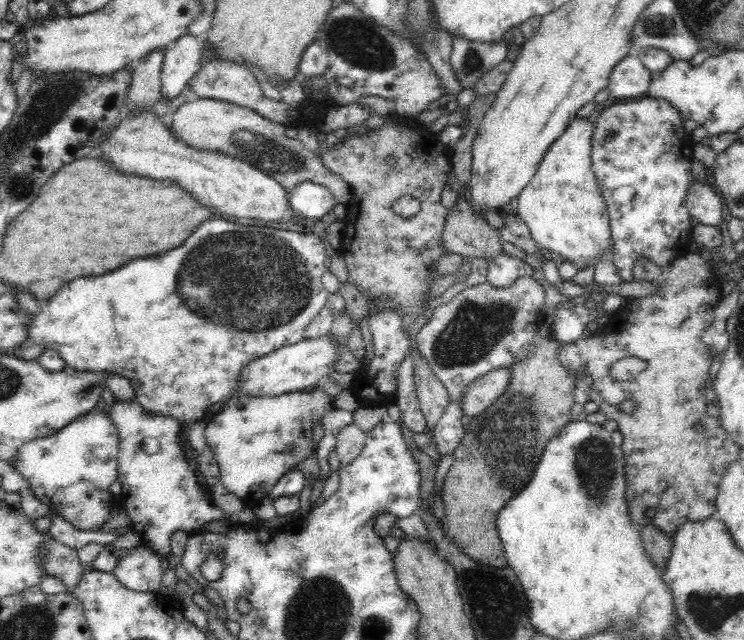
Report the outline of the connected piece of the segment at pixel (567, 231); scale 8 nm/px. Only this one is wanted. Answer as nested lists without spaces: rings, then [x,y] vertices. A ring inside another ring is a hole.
[[[577,117],[570,122],[564,134],[552,142],[552,146],[542,156],[536,175],[526,188],[517,196],[519,217],[528,225],[531,237],[539,248],[551,251],[556,258],[572,262],[579,267],[592,265],[594,258],[600,258],[612,251],[612,235],[610,232],[609,214],[606,201],[593,172],[591,150],[594,124],[587,118]]]

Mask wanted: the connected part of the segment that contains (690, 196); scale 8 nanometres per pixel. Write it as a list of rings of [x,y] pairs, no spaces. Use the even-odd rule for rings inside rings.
[[[689,182],[685,205],[695,223],[714,226],[722,221],[722,199],[712,191],[709,182]]]

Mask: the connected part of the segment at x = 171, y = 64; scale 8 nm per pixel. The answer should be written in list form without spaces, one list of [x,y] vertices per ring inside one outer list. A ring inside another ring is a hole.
[[[190,34],[182,36],[163,52],[160,70],[160,96],[164,99],[177,97],[189,84],[201,65],[203,40]]]

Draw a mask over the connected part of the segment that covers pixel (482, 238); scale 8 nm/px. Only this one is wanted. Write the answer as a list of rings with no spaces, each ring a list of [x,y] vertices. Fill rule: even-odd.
[[[457,189],[459,194],[456,206],[447,210],[447,215],[444,221],[444,228],[441,232],[442,246],[448,254],[459,254],[463,258],[487,258],[492,261],[492,258],[504,254],[502,240],[498,235],[498,229],[494,229],[488,225],[487,221],[473,213],[469,202],[466,201],[463,193]]]

